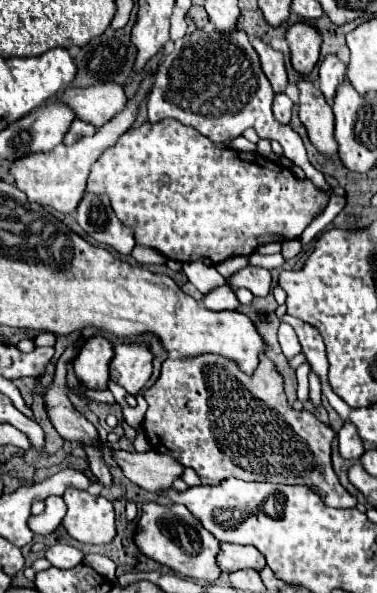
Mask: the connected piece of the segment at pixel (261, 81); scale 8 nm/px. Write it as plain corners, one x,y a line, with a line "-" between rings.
197,29
183,39
173,43
173,51
163,57
155,73
155,85
147,101
147,121
159,123
161,119
173,117
187,127
197,129
201,135
209,137
213,143
223,143
227,139
239,137
245,129
253,127
261,139
279,141
285,157
299,165
307,179
315,183
321,191
329,191
329,185
309,161
305,153
303,139
289,127
279,123
271,113
273,89
265,73
261,71
259,55
253,51
245,31
235,29
231,33
203,31

